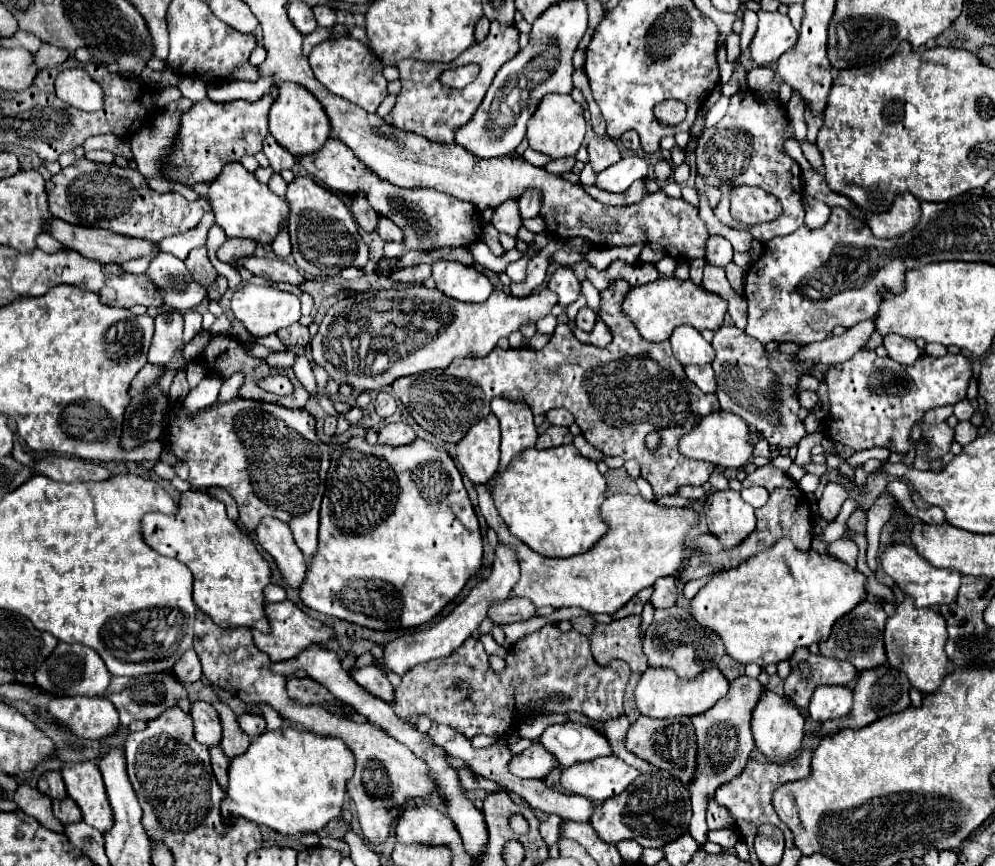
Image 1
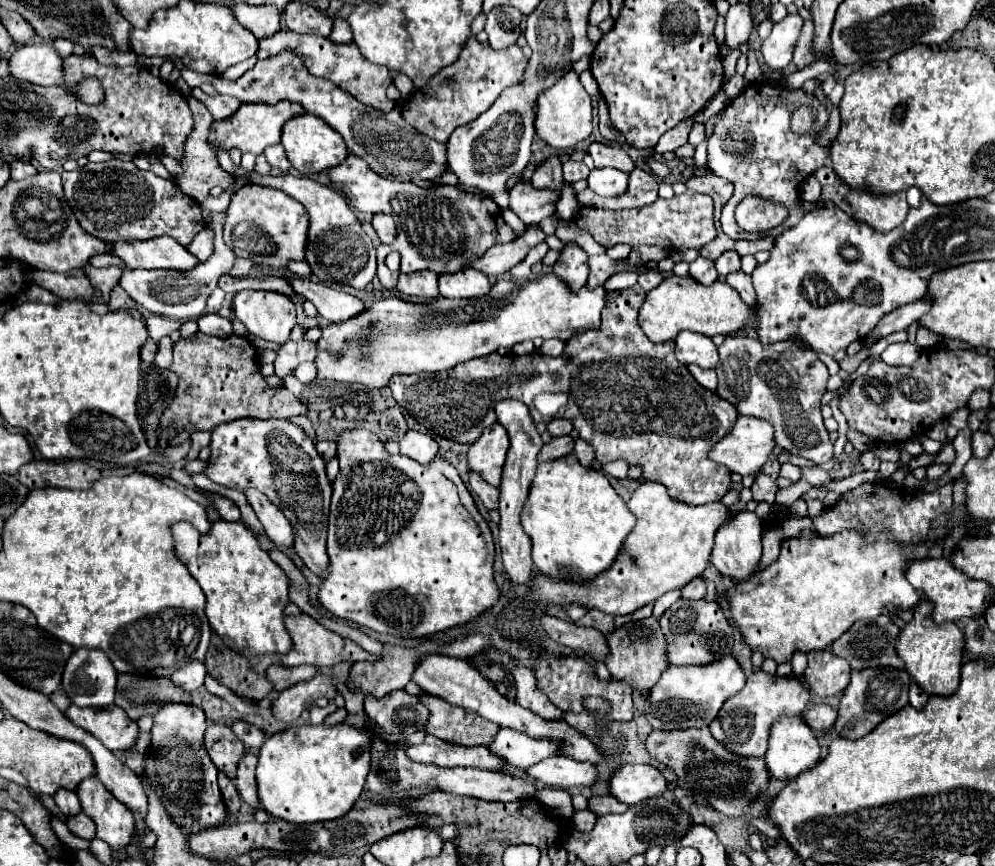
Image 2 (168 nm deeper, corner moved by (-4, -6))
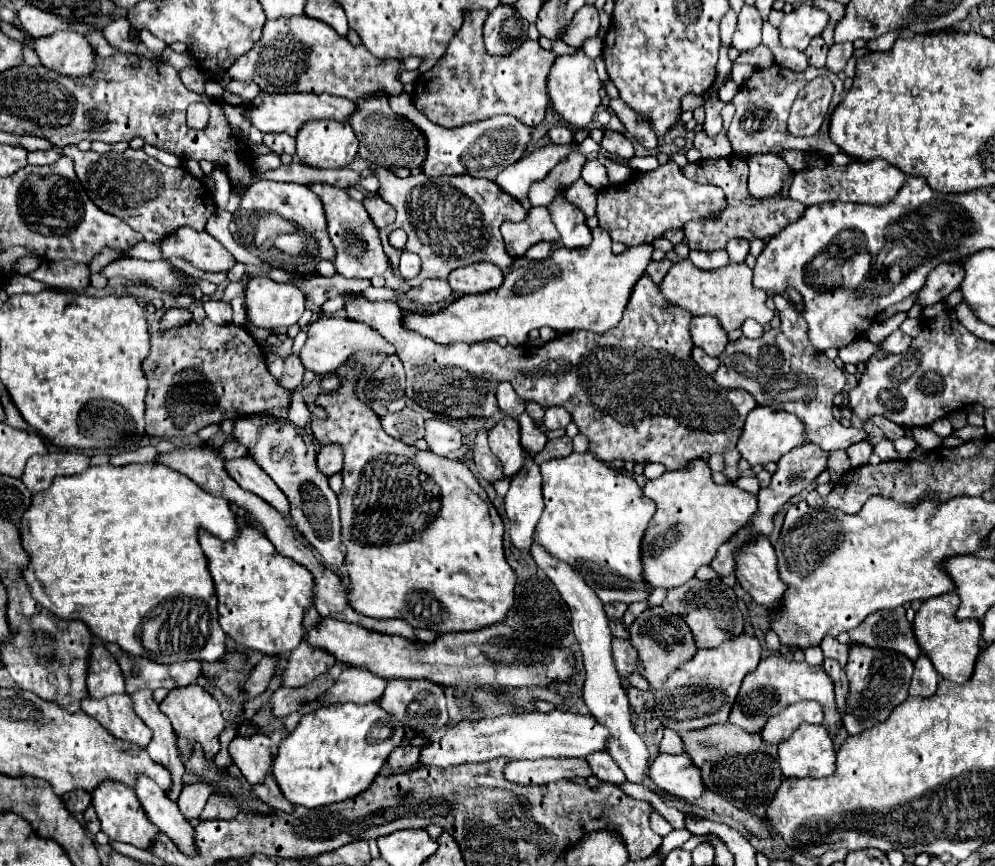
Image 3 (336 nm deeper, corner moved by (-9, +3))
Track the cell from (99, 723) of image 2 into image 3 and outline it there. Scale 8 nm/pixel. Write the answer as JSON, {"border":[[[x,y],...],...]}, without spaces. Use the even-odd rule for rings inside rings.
{"border":[[[127,694],[109,696],[103,700],[87,698],[81,702],[81,710],[101,722],[115,738],[139,744],[143,748],[151,740],[149,728],[135,716],[131,698]]]}

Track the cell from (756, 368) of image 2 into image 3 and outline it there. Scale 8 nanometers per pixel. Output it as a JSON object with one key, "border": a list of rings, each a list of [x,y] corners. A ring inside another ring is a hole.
{"border":[[[777,294],[775,302],[779,304],[781,326],[765,332],[757,340],[749,340],[741,336],[735,342],[729,342],[727,348],[719,356],[719,368],[713,374],[715,382],[721,388],[741,388],[747,390],[757,404],[771,406],[777,410],[791,412],[805,422],[807,440],[821,446],[823,450],[839,450],[849,448],[855,442],[867,440],[865,430],[845,428],[839,420],[833,418],[833,398],[845,386],[845,372],[835,366],[823,352],[813,348],[807,338],[807,324],[799,310],[791,306],[791,302]]]}

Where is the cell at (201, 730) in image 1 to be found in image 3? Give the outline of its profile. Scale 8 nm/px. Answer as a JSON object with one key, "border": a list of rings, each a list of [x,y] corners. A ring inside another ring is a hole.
{"border":[[[257,732],[253,736],[237,736],[229,744],[229,754],[233,762],[239,766],[245,780],[253,786],[261,784],[265,776],[273,768],[273,752],[277,752],[277,746],[269,740],[269,736]]]}

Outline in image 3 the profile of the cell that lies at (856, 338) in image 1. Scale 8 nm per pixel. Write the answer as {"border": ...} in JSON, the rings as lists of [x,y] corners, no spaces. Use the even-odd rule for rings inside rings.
{"border":[[[961,260],[953,264],[939,264],[927,278],[925,288],[919,292],[919,300],[923,306],[931,306],[943,298],[947,298],[953,290],[959,288],[965,270],[961,268]]]}

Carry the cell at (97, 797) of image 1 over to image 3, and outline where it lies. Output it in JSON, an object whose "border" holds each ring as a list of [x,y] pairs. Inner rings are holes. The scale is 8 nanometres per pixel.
{"border":[[[105,780],[93,792],[93,808],[95,808],[95,812],[97,812],[99,820],[101,820],[101,830],[111,840],[133,844],[133,846],[137,846],[141,850],[149,850],[153,846],[153,840],[159,834],[159,828],[155,824],[151,824],[151,820],[147,820],[145,810],[137,802],[137,794],[133,792],[133,788],[129,788],[125,784],[117,784],[113,780]]]}

